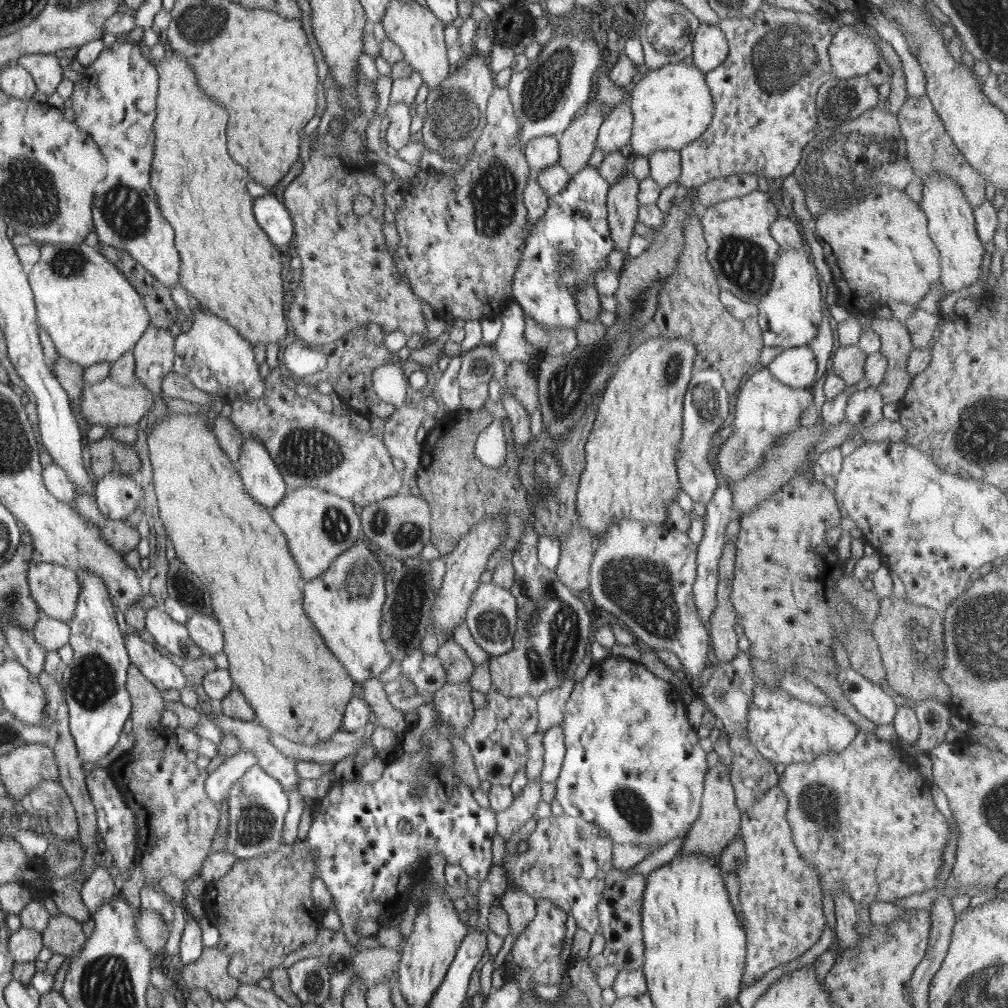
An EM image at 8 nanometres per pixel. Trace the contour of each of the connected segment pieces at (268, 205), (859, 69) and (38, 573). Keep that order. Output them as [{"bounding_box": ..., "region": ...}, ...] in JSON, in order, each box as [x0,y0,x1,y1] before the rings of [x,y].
[{"bounding_box":[256,191,294,248],"region":[[[274,191],[270,194],[258,197],[256,200],[256,220],[260,220],[260,228],[268,233],[272,244],[277,244],[283,248],[288,246],[288,242],[294,236],[294,226],[292,226],[291,214],[286,210],[282,202],[278,202],[279,197],[274,198]]]},{"bounding_box":[828,24,883,79],"region":[[[853,24],[842,26],[833,34],[828,56],[833,75],[841,79],[867,75],[883,60],[876,43],[856,33]]]},{"bounding_box":[27,563,83,623],"region":[[[56,563],[31,564],[27,581],[46,616],[65,623],[74,618],[83,584],[71,568]]]}]

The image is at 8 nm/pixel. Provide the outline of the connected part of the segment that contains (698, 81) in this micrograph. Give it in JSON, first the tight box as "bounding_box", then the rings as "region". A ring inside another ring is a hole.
{"bounding_box":[627,61,712,157],"region":[[[680,61],[666,64],[641,75],[629,91],[633,125],[627,151],[631,156],[647,157],[655,150],[679,151],[698,138],[712,122],[712,95],[705,81],[705,73],[695,65],[689,66]]]}

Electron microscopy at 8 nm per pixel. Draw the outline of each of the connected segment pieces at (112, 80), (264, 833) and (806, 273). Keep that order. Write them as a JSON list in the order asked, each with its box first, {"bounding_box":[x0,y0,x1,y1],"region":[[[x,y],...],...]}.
[{"bounding_box":[69,42,182,288],"region":[[[115,42],[105,46],[99,57],[85,67],[83,77],[75,83],[69,106],[74,110],[75,123],[95,139],[107,161],[107,176],[96,188],[93,208],[94,226],[99,242],[125,250],[162,284],[171,288],[182,280],[181,257],[175,247],[174,229],[161,213],[155,189],[150,185],[159,96],[156,69],[142,56],[138,43]]]},{"bounding_box":[225,764,288,860],"region":[[[258,764],[248,767],[230,791],[227,799],[230,806],[229,836],[225,850],[239,860],[259,858],[279,851],[284,828],[284,816],[288,812],[288,796],[282,790],[280,781],[272,777]]]},{"bounding_box":[758,248,822,351],"region":[[[805,248],[780,251],[775,260],[770,288],[758,304],[758,325],[762,329],[764,347],[781,351],[809,346],[818,335],[822,322],[822,307],[818,271],[813,261],[808,259]]]}]

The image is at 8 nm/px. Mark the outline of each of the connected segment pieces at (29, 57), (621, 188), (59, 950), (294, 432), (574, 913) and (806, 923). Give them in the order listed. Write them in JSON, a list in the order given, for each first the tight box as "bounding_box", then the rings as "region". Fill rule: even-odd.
[{"bounding_box":[15,53,63,96],"region":[[[28,53],[15,62],[25,68],[35,80],[37,90],[48,96],[58,91],[63,69],[54,53]]]},{"bounding_box":[607,170,639,253],"region":[[[630,170],[617,183],[611,184],[607,192],[607,219],[611,239],[615,242],[614,252],[622,250],[626,253],[634,226],[639,222],[638,183]]]},{"bounding_box":[42,913,87,958],"region":[[[63,913],[49,918],[49,924],[42,936],[44,946],[54,954],[63,955],[64,958],[80,952],[87,941],[82,930],[82,922]]]},{"bounding_box":[230,366,403,507],"region":[[[278,366],[270,370],[265,378],[266,388],[264,394],[256,400],[249,402],[246,399],[230,401],[233,423],[239,428],[242,438],[261,438],[267,446],[279,471],[283,473],[287,483],[287,493],[294,492],[300,487],[320,487],[344,499],[353,505],[362,507],[370,503],[387,499],[398,492],[403,492],[402,472],[394,469],[393,459],[390,457],[383,440],[375,436],[372,430],[362,430],[352,425],[348,414],[335,414],[319,409],[309,397],[298,395],[294,389],[287,388],[288,378],[282,376]]]},{"bounding_box":[503,815,614,936],"region":[[[567,815],[550,816],[550,818],[538,819],[538,824],[534,832],[527,838],[528,849],[522,854],[515,850],[514,855],[510,855],[506,850],[506,856],[503,861],[506,870],[506,880],[508,889],[524,891],[532,898],[546,899],[551,903],[556,903],[561,911],[567,917],[572,916],[575,919],[577,928],[585,930],[592,936],[602,933],[600,925],[601,917],[598,917],[598,903],[603,895],[603,890],[608,879],[608,874],[614,868],[614,842],[610,839],[608,833],[604,833],[602,828],[595,823],[590,823],[579,817],[569,818]]]},{"bounding_box":[736,786,826,990],"region":[[[772,786],[752,809],[741,814],[740,833],[746,864],[736,872],[741,886],[739,899],[747,934],[741,990],[754,985],[775,966],[798,958],[816,944],[826,927],[819,875],[816,867],[808,865],[804,855],[798,853],[786,814],[788,799],[778,786]]]}]

